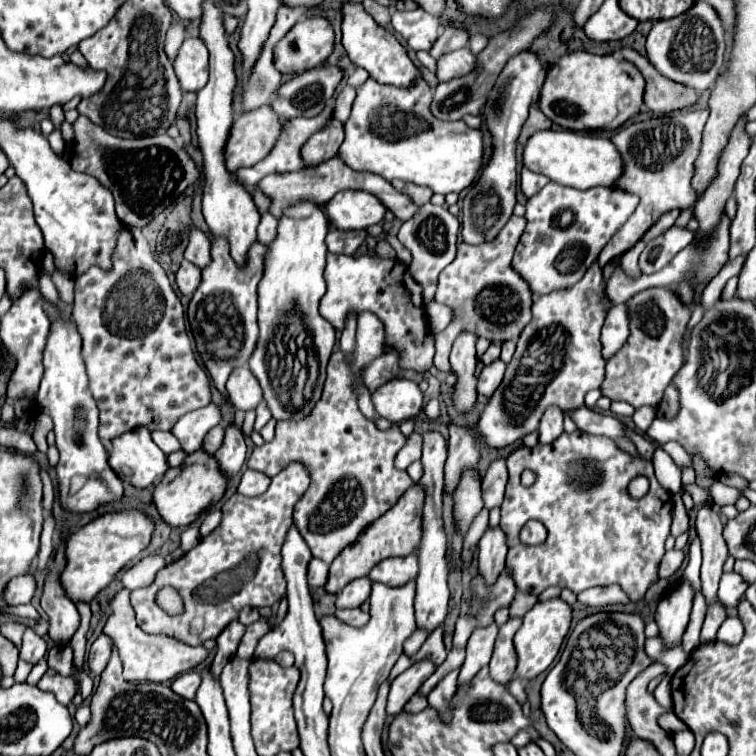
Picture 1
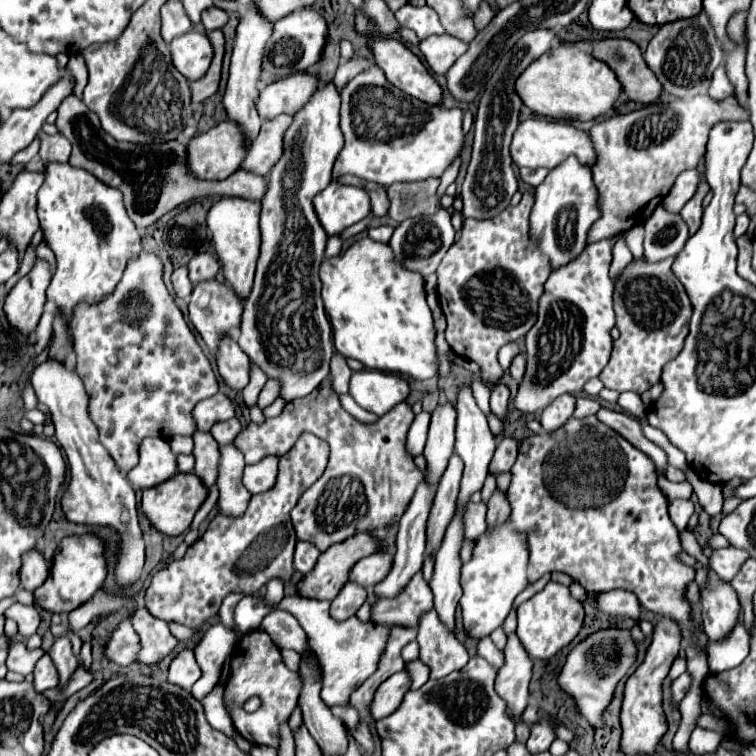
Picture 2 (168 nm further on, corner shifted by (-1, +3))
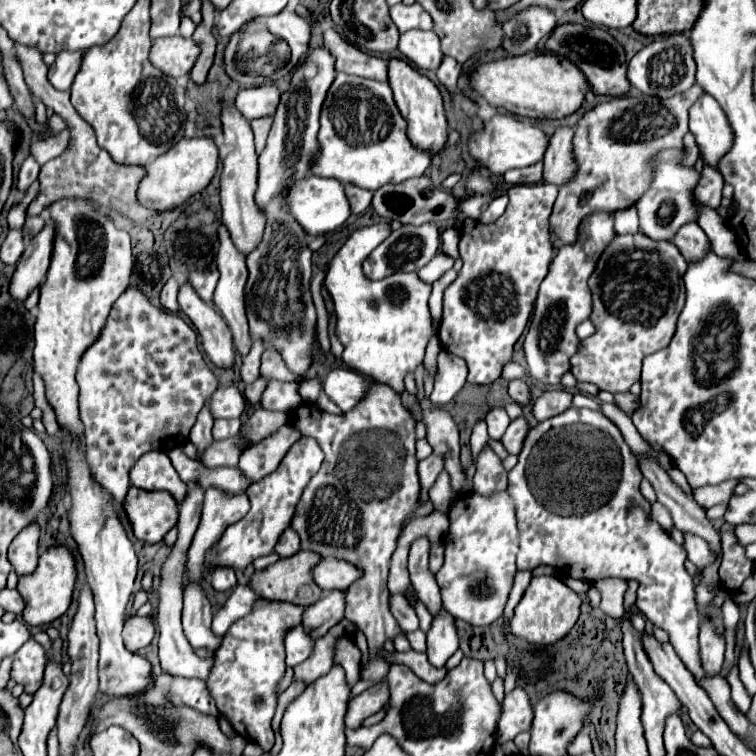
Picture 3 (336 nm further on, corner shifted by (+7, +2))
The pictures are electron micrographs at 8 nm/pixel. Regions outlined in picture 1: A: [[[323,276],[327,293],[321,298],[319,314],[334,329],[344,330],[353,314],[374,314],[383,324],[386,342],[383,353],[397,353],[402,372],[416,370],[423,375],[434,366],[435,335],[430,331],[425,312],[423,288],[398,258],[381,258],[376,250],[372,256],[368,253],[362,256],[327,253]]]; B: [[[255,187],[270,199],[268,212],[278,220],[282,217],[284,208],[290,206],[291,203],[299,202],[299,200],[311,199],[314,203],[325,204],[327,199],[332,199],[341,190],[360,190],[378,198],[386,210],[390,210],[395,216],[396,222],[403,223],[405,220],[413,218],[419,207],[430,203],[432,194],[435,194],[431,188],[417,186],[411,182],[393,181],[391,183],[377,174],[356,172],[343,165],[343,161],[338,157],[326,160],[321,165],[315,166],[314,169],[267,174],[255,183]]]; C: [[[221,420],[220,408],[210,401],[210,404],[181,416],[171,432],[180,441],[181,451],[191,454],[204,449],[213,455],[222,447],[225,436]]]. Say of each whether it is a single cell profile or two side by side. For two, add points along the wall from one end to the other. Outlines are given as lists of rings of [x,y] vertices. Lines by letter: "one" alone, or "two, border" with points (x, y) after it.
A: one
B: two, border (392, 183), (391, 185), (395, 189), (402, 191), (418, 207)
C: two, border (220, 424), (214, 425), (205, 434), (202, 441), (203, 448)

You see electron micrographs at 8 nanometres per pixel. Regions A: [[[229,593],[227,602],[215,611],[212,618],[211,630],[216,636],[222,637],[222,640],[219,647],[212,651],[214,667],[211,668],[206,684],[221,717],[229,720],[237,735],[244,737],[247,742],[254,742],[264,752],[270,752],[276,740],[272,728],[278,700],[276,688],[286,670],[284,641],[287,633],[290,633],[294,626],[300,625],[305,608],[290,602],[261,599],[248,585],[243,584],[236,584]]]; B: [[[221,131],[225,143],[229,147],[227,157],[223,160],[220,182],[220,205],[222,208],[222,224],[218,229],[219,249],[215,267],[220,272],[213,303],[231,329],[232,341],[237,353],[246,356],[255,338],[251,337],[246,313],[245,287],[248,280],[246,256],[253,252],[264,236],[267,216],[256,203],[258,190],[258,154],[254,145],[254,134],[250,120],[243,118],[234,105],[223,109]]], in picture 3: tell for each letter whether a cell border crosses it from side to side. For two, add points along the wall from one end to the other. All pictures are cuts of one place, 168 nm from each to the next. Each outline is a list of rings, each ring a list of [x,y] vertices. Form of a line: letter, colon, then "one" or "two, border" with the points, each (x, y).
A: two, border (260, 599), (251, 607), (246, 615), (237, 619), (224, 632), (222, 637)
B: two, border (222, 222), (228, 232), (232, 245), (245, 256)

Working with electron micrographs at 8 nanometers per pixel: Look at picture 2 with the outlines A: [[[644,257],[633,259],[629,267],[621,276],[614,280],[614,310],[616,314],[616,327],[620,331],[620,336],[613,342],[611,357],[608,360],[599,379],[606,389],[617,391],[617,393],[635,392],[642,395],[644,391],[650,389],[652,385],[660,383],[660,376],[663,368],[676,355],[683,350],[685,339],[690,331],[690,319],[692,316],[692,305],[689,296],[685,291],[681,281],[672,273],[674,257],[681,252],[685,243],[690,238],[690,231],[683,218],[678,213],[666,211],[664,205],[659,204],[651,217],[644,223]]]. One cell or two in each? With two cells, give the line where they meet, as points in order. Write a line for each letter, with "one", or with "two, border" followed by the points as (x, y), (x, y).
A: two, border (643, 258), (649, 262), (655, 262), (662, 258), (673, 258)

